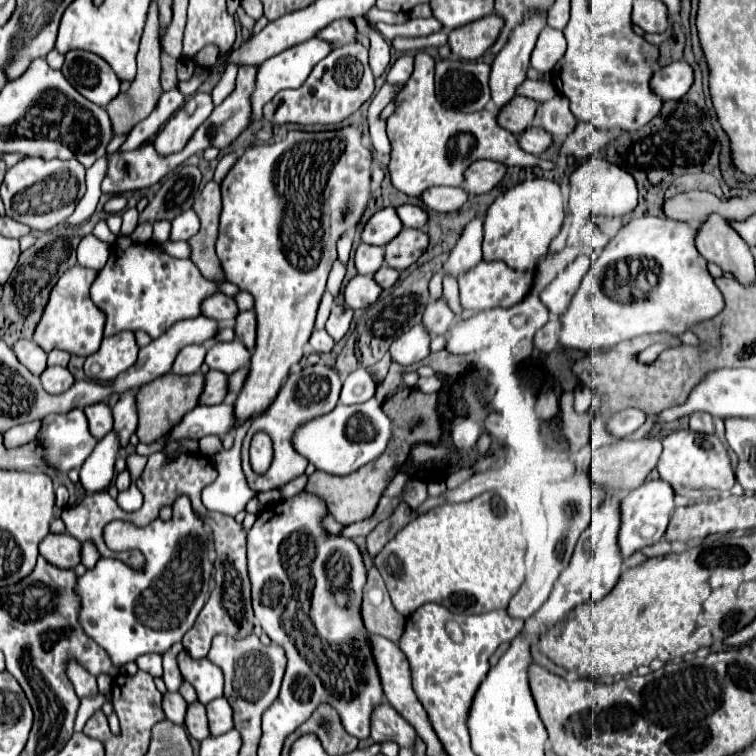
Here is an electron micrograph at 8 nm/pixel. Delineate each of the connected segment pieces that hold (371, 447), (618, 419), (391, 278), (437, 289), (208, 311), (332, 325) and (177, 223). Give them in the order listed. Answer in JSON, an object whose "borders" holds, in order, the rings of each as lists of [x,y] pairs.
{"borders":[[[[371,398],[363,404],[337,406],[333,412],[305,422],[293,435],[293,447],[311,464],[315,464],[317,470],[345,476],[377,460],[377,456],[381,456],[387,450],[391,438],[393,422],[389,420],[389,416],[385,416],[381,404],[375,398]]],[[[627,408],[621,410],[619,414],[611,416],[607,422],[607,428],[613,436],[629,436],[633,434],[641,424],[645,422],[645,414],[637,408]]],[[[383,266],[377,274],[375,274],[375,280],[381,288],[391,288],[393,284],[397,284],[397,276],[399,276],[399,270],[395,268],[389,268],[389,266]]],[[[437,272],[433,278],[431,278],[431,282],[429,282],[429,292],[431,292],[431,298],[433,300],[439,300],[439,298],[443,298],[443,276],[441,276],[441,272]]],[[[221,292],[213,294],[211,298],[207,298],[203,302],[201,310],[203,310],[205,316],[209,316],[209,318],[213,318],[217,322],[223,322],[223,324],[229,322],[229,320],[233,322],[237,318],[237,312],[239,312],[235,300],[229,298],[229,296],[225,296],[225,294],[221,294]]],[[[335,304],[333,310],[331,310],[331,316],[327,320],[325,330],[329,332],[329,336],[333,340],[339,342],[349,332],[351,320],[353,320],[353,310],[349,306],[345,306],[345,304]]],[[[187,210],[172,220],[170,240],[187,241],[193,234],[197,234],[197,230],[199,230],[199,216],[195,214],[195,210]]]]}

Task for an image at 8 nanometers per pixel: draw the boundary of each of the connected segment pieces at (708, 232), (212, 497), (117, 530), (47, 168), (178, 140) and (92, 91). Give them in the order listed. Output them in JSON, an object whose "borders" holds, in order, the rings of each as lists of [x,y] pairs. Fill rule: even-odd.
{"borders":[[[[709,216],[709,220],[701,226],[695,244],[707,262],[717,264],[723,272],[735,274],[739,282],[749,284],[755,280],[755,260],[749,246],[721,216]]],[[[253,419],[244,421],[235,433],[234,445],[231,450],[223,450],[213,458],[213,464],[219,472],[217,480],[203,490],[203,504],[207,510],[223,512],[235,516],[245,510],[245,504],[255,496],[243,476],[241,470],[242,441],[251,426]]],[[[179,496],[169,522],[157,518],[141,528],[117,520],[105,526],[103,538],[107,544],[123,544],[127,550],[139,548],[147,558],[147,566],[145,572],[135,572],[121,560],[99,558],[97,566],[79,578],[77,586],[83,630],[105,648],[119,668],[143,654],[165,654],[193,628],[205,604],[207,582],[213,574],[213,550],[205,524],[193,514],[187,496]]],[[[25,156],[11,166],[1,184],[7,216],[27,224],[31,230],[51,230],[67,220],[85,192],[85,168],[77,160],[43,160]]],[[[193,94],[175,114],[169,118],[169,122],[163,126],[163,130],[155,136],[155,150],[159,156],[169,156],[175,152],[181,152],[185,144],[191,140],[193,132],[203,124],[205,118],[209,118],[213,112],[213,102],[209,94]]],[[[67,52],[61,72],[71,82],[71,86],[93,104],[107,106],[119,94],[119,78],[111,66],[93,52]]]]}

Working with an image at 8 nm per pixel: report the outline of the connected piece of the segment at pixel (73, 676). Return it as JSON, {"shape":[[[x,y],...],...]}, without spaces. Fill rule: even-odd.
{"shape":[[[77,662],[67,664],[67,676],[73,682],[79,698],[93,698],[99,694],[97,680],[89,672],[85,672],[85,668],[81,668]]]}

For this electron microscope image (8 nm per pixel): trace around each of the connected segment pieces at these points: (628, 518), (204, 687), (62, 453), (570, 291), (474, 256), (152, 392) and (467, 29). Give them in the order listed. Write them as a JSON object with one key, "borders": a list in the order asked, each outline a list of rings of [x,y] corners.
{"borders":[[[[647,480],[643,486],[629,492],[621,500],[621,528],[619,528],[617,544],[619,544],[623,560],[627,560],[631,554],[635,554],[637,550],[641,550],[645,546],[651,546],[651,544],[659,542],[665,536],[665,528],[667,528],[669,518],[675,510],[673,498],[675,498],[673,488],[667,482]]],[[[185,652],[179,654],[179,668],[183,678],[193,684],[193,688],[197,690],[199,702],[201,704],[209,704],[211,700],[223,696],[223,684],[225,678],[221,674],[221,668],[217,668],[217,664],[205,660],[191,660]]],[[[81,408],[43,418],[39,436],[45,444],[45,458],[55,470],[63,472],[69,472],[71,468],[79,470],[99,442],[89,432],[89,422]]],[[[577,256],[541,294],[541,302],[547,306],[547,310],[555,316],[561,316],[565,308],[569,306],[569,300],[573,300],[585,272],[589,270],[589,258]]],[[[471,220],[463,230],[461,240],[451,250],[449,260],[443,264],[443,272],[457,280],[457,276],[461,276],[461,272],[475,268],[483,260],[481,240],[483,240],[483,222]]],[[[197,372],[191,376],[177,376],[177,374],[165,374],[145,386],[139,388],[137,392],[137,410],[139,410],[139,426],[137,426],[137,436],[141,442],[149,444],[153,440],[161,440],[161,436],[169,434],[169,428],[173,424],[181,422],[181,416],[185,412],[191,412],[197,408],[197,400],[201,398],[201,388],[205,388],[205,374]]],[[[497,14],[485,16],[457,30],[451,30],[449,46],[455,56],[465,60],[477,60],[495,44],[497,34],[501,32],[503,26],[505,22],[501,20],[501,16]]]]}

